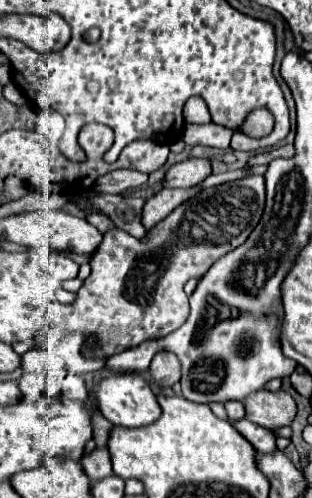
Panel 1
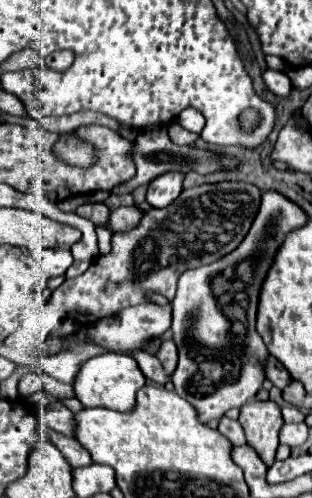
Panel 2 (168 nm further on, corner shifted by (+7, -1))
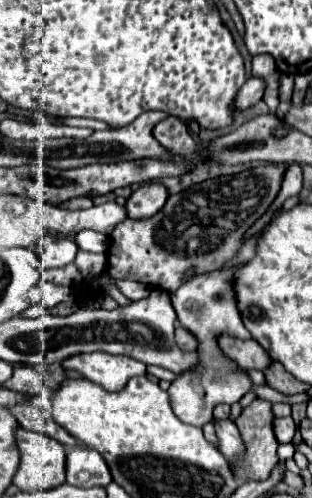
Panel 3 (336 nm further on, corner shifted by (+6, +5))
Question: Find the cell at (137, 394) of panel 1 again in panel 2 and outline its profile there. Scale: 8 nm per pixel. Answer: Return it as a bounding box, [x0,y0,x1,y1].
[73,352,145,412]

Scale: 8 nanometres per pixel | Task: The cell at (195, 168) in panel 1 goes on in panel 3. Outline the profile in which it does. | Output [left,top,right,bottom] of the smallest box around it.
[126,182,168,218]

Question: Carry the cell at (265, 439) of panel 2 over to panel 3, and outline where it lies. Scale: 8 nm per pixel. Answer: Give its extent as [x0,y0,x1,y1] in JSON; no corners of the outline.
[234,400,278,480]

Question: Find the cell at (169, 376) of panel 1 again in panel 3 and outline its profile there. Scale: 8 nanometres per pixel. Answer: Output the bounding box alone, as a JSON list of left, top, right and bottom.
[176,326,196,352]

